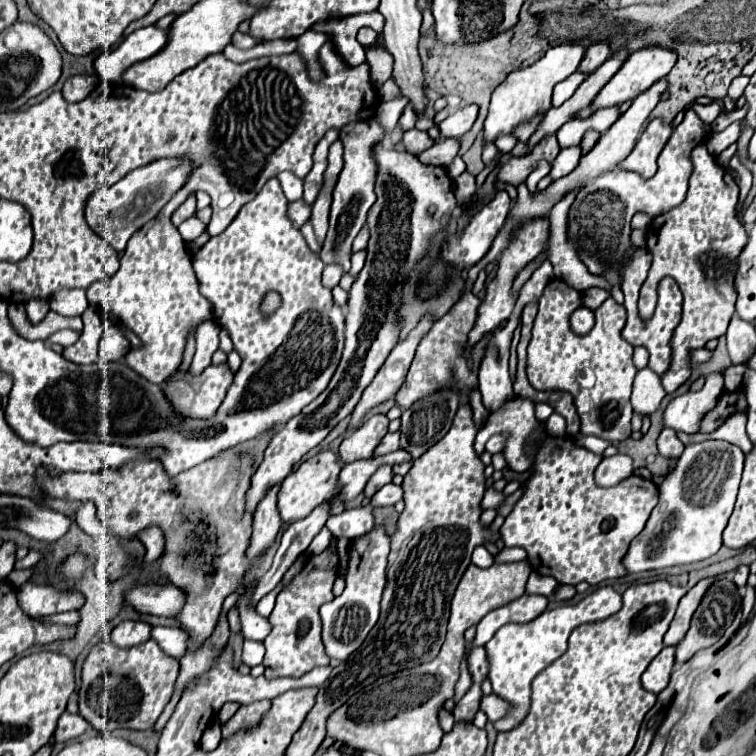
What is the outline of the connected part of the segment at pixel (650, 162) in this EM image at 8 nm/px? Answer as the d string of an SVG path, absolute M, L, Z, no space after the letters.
M659 120L649 122L641 138L637 140L633 152L623 160L623 170L633 170L641 178L653 178L657 172L657 156L663 150L665 142L671 136L671 126L661 124Z

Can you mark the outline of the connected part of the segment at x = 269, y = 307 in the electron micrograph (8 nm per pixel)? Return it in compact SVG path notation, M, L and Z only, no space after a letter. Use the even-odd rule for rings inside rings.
M267 292L265 298L263 298L263 302L261 302L261 314L263 316L267 316L267 314L271 316L281 306L279 302L281 302L281 296L277 292Z

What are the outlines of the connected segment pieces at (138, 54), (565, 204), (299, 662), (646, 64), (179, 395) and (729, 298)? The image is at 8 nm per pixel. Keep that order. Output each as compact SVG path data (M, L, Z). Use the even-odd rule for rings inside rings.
M155 26L139 28L129 34L115 50L101 54L95 60L95 70L103 80L121 82L121 76L129 66L157 54L165 46L165 42L165 30L159 30Z
M571 192L569 196L565 196L561 202L557 202L549 214L549 244L547 244L547 252L549 252L549 260L555 268L555 276L565 280L569 286L573 286L575 290L585 290L591 286L601 286L605 290L609 290L607 280L601 280L599 276L593 276L587 266L579 260L577 252L573 246L569 246L567 242L567 210L571 206L575 198L575 192Z
M325 550L319 556L311 556L301 574L297 574L287 588L277 594L275 608L269 616L271 632L265 638L265 678L279 678L279 676L293 676L299 678L305 672L313 670L315 666L329 664L329 656L323 650L321 642L321 618L319 606L323 602L333 600L333 582L337 578L337 556Z
M643 48L637 50L635 54L631 54L623 66L619 68L619 72L601 88L601 92L595 96L593 100L593 110L601 110L601 108L609 108L609 106L619 106L623 102L629 102L633 98L637 98L641 92L645 92L653 82L665 78L671 68L677 62L677 54L671 50L661 50L661 48Z
M211 364L203 370L203 374L193 374L191 370L177 368L171 374L171 378L167 378L163 382L163 394L179 416L207 420L207 418L213 418L213 414L217 412L219 404L223 402L223 398L227 394L227 388L231 386L231 382L233 382L233 372L229 370L227 364L221 364L221 366Z
M697 144L693 148L691 166L693 166L693 172L689 178L687 198L671 212L653 218L653 222L647 230L647 250L653 254L653 264L651 264L647 280L640 289L638 300L640 317L644 320L651 318L657 304L657 284L659 284L659 278L665 278L665 276L671 276L679 284L683 298L685 298L681 322L677 324L677 328L671 336L671 364L667 368L667 374L661 376L665 392L669 392L669 394L675 392L689 378L689 372L691 372L689 350L703 348L707 340L719 338L721 334L725 334L727 324L735 312L735 292L731 290L731 282L735 276L735 258L739 256L739 250L743 250L743 246L747 242L747 232L735 214L737 200L739 200L739 186L733 180L733 176L723 166L717 164L715 156L709 154L705 144Z

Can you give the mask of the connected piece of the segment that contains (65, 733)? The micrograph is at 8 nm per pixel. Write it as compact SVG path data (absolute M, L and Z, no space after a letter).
M65 712L59 718L59 726L55 730L55 740L57 742L65 742L65 740L71 740L71 738L77 738L87 728L89 728L89 724L85 722L85 718L81 718L81 714L69 714L69 712Z

